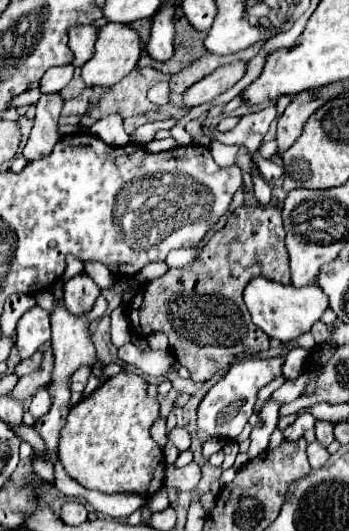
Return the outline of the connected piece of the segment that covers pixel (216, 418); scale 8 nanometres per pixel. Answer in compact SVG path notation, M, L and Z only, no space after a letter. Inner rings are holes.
M277 355L277 357L269 357L269 359L245 359L245 361L237 361L231 365L231 369L227 371L227 375L215 383L207 395L203 397L201 405L199 405L199 419L197 419L197 435L205 441L209 435L217 435L223 439L235 439L245 423L249 421L255 401L257 401L257 393L259 389L263 389L267 383L271 383L273 379L279 379L283 373L283 363L285 357Z

